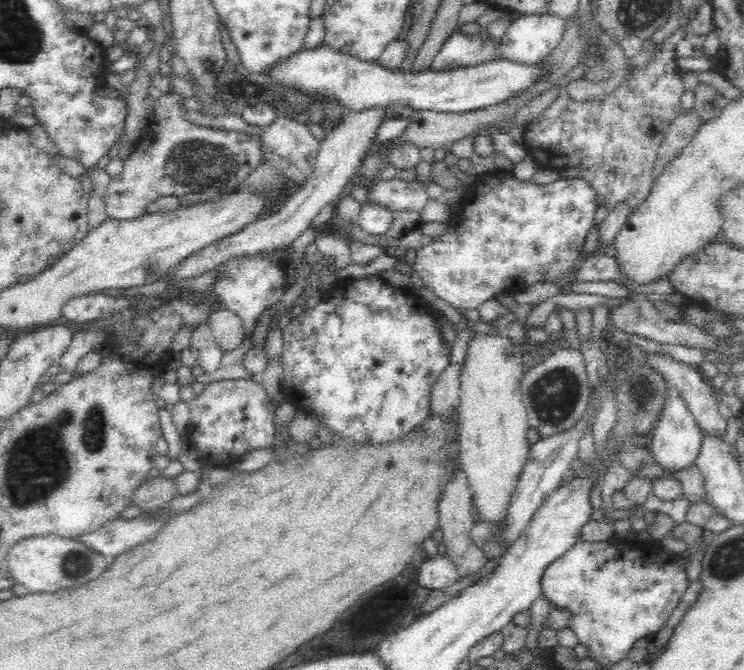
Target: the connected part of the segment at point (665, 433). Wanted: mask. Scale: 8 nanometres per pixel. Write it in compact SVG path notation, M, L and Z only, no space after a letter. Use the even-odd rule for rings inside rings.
M678 394L668 400L666 410L662 412L660 421L657 422L656 429L653 430L653 437L648 444L648 449L653 452L653 461L667 468L669 472L682 470L684 467L696 465L697 454L701 450L702 437L702 431L688 410L686 401Z

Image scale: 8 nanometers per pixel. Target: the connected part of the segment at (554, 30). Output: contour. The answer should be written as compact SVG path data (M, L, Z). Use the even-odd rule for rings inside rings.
M554 14L514 15L500 40L501 57L509 62L542 62L559 46L564 31L564 20Z

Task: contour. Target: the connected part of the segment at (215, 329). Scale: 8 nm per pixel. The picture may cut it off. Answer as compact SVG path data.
M216 307L214 312L210 313L206 324L210 327L215 343L220 346L223 353L238 348L245 339L242 319L234 311Z

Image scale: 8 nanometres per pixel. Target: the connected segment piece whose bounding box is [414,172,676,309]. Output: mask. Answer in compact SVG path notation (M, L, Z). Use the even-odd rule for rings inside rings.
M502 172L500 178L484 176L480 182L474 182L468 188L468 193L461 200L459 209L444 234L431 240L431 243L417 248L415 270L425 282L425 286L437 297L444 299L455 309L474 309L485 301L495 299L498 293L504 293L509 288L517 289L536 284L549 282L561 289L570 288L576 282L594 282L612 280L626 286L635 294L675 294L675 288L669 278L659 278L650 284L632 284L628 275L619 270L613 257L600 254L596 251L586 255L577 266L578 270L570 279L570 268L576 266L586 234L594 225L596 214L593 190L586 181L579 178L558 178L550 184L536 184L529 180L518 180L512 174Z

